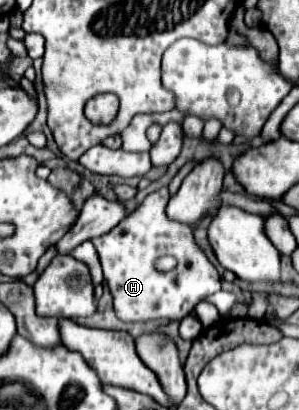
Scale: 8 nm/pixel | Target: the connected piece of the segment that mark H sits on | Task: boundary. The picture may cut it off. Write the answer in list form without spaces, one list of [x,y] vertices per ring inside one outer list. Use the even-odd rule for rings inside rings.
[[[161,188],[153,194],[149,194],[121,224],[117,224],[111,232],[93,238],[93,246],[97,250],[101,268],[103,268],[103,276],[105,282],[111,290],[113,296],[113,304],[115,304],[115,312],[123,322],[147,322],[147,320],[155,320],[155,318],[171,318],[171,320],[181,320],[185,318],[195,304],[198,304],[215,294],[217,290],[221,290],[221,278],[219,272],[215,270],[215,266],[207,260],[207,256],[203,254],[203,250],[195,244],[193,238],[193,230],[189,226],[181,226],[179,222],[169,222],[167,214],[165,214],[165,206],[169,202],[169,192],[167,188]],[[161,256],[173,256],[177,260],[177,268],[171,272],[157,272],[153,268],[155,260]]]

